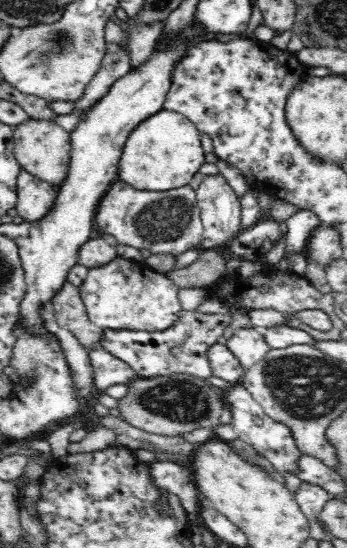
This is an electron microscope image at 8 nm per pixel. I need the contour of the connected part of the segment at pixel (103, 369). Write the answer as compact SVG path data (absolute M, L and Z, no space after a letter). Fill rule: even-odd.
M104 348L92 350L89 357L92 367L94 367L94 378L98 392L106 390L110 385L128 384L138 378L131 366Z

